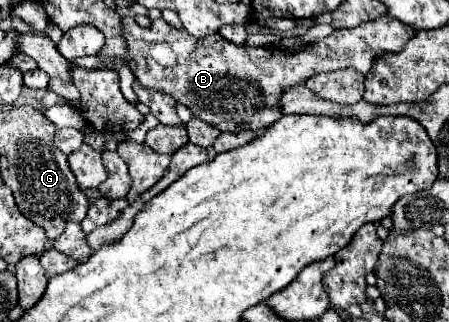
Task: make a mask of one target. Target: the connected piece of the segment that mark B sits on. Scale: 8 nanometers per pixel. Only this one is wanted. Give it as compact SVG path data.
M383 16L377 20L363 22L361 26L349 28L349 30L335 30L331 36L307 46L299 52L281 52L279 48L249 48L249 46L237 46L221 38L219 34L211 34L205 38L193 38L185 30L171 28L163 18L155 20L151 28L141 28L133 18L123 18L123 36L127 38L129 46L129 66L139 80L143 88L159 90L169 96L173 96L179 104L185 104L191 108L193 116L199 120L209 122L211 126L217 126L221 132L237 132L237 130L263 130L277 122L281 118L279 114L279 96L285 88L305 82L305 78L311 78L319 72L333 72L339 68L357 68L361 72L367 72L373 68L373 62L381 54L403 50L405 42L413 38L413 28L397 22L391 16Z

